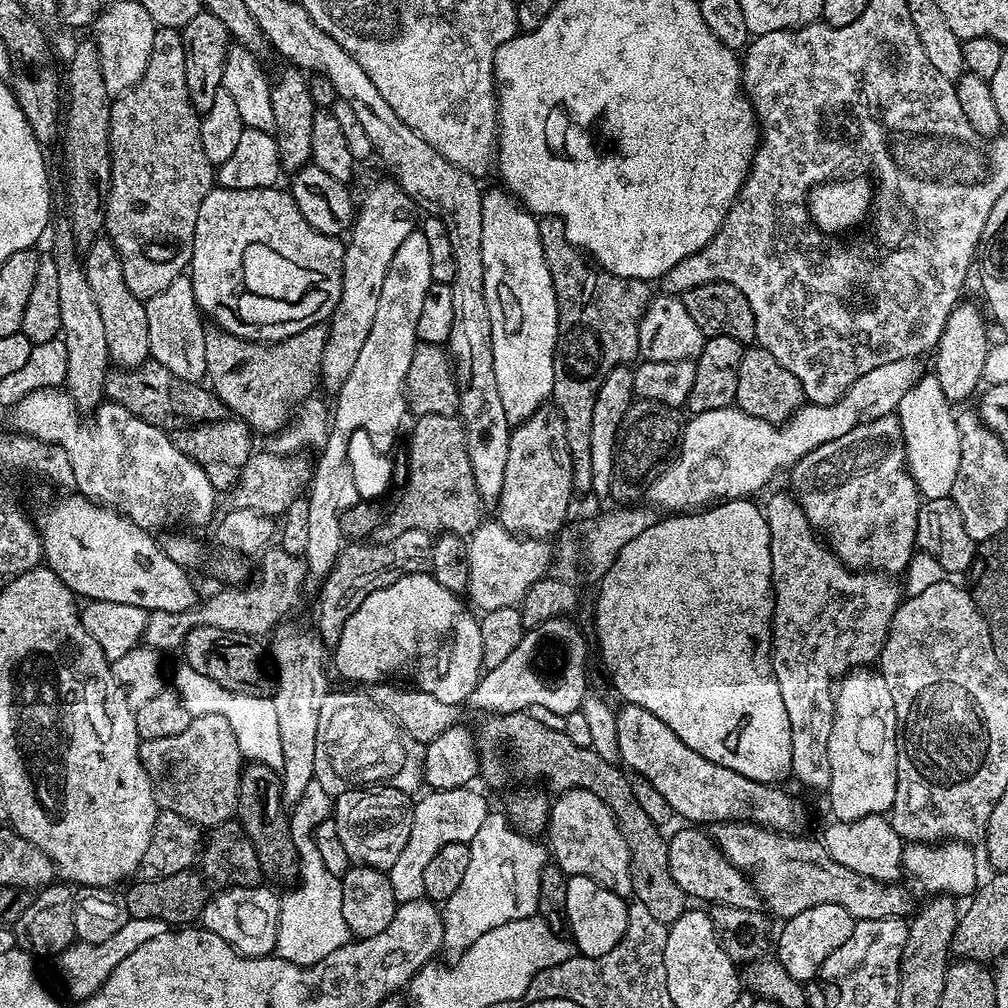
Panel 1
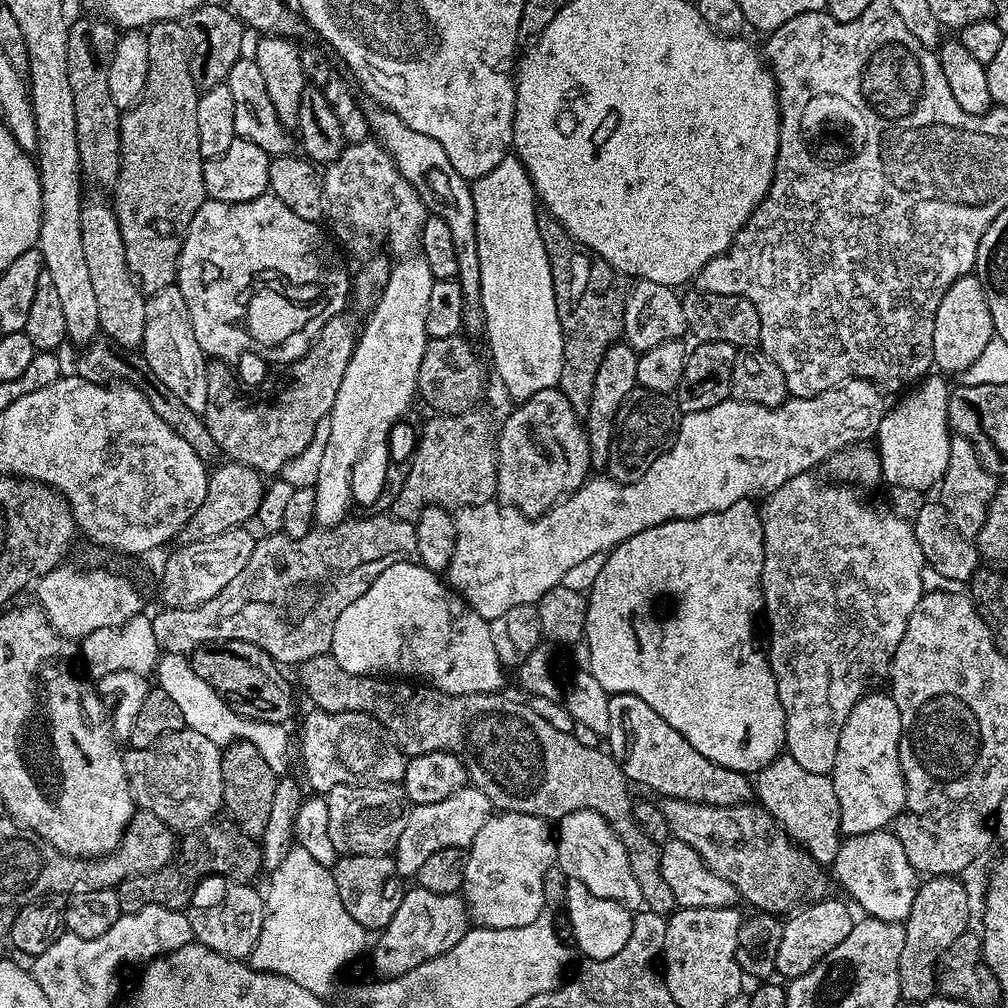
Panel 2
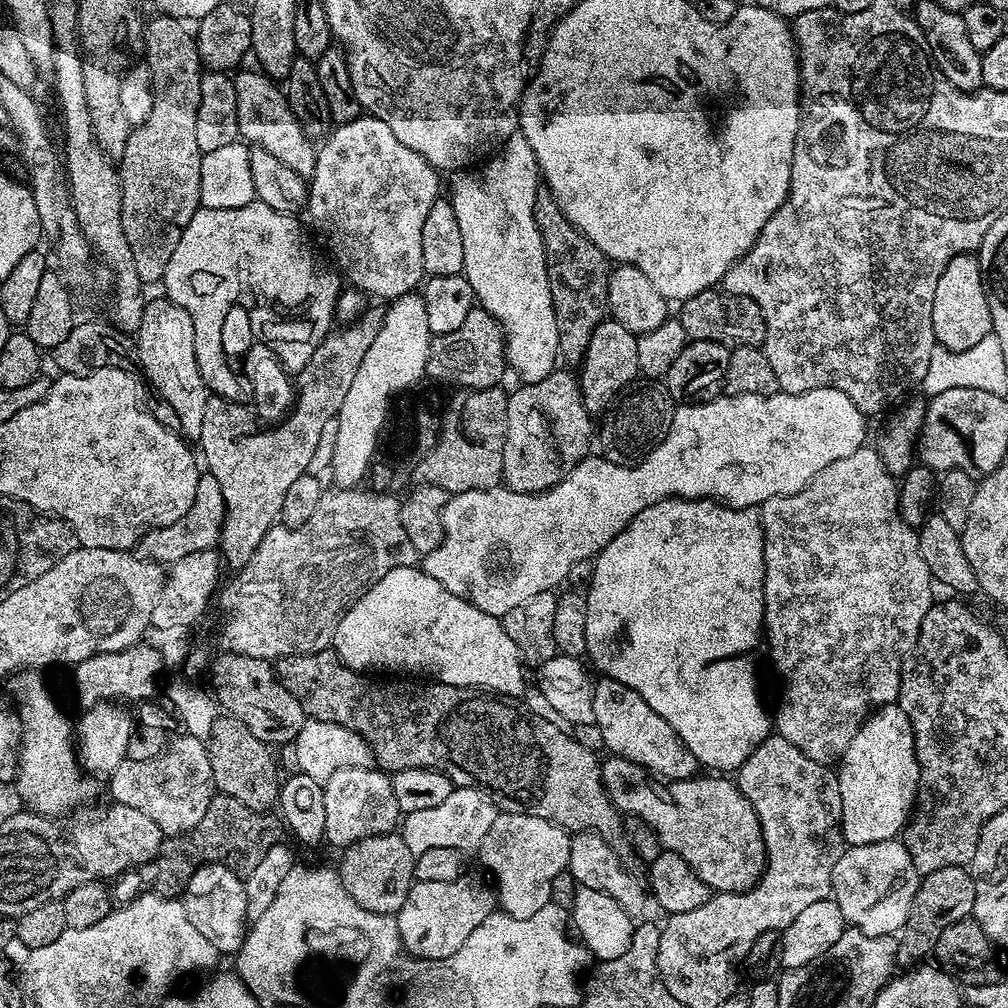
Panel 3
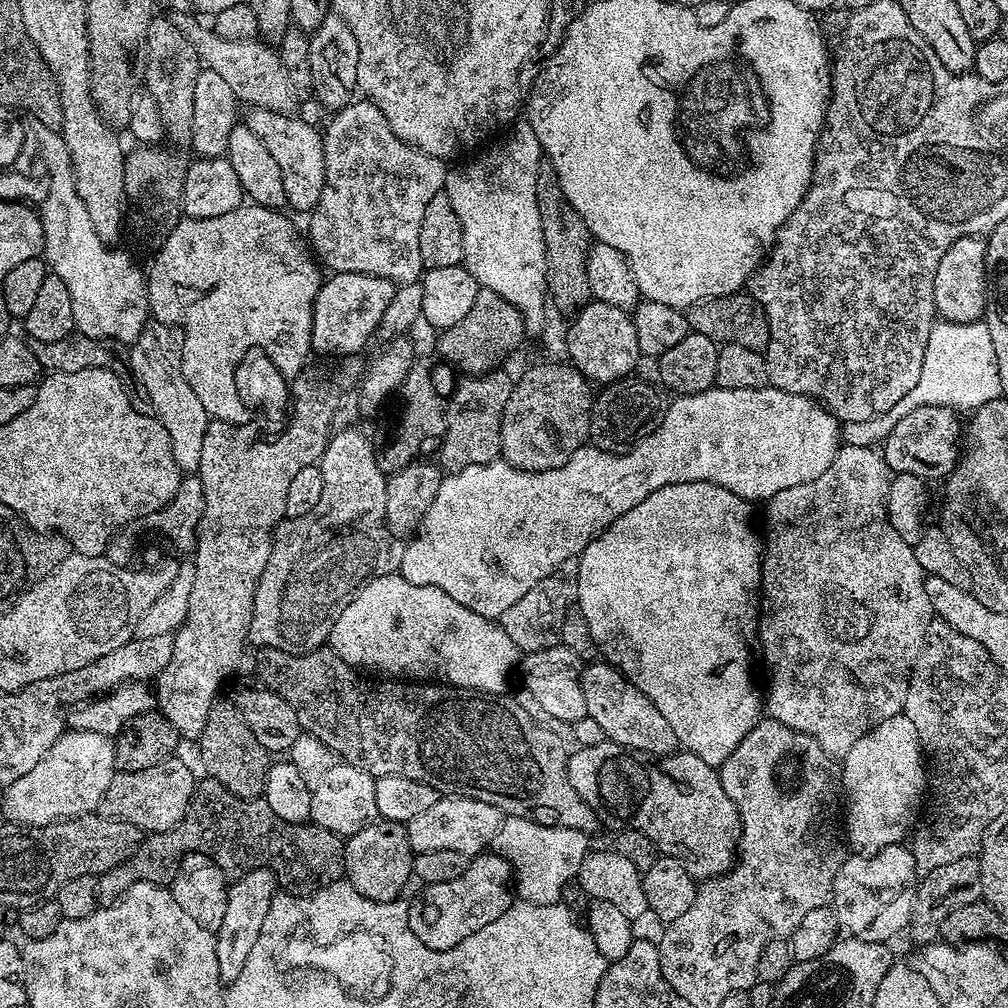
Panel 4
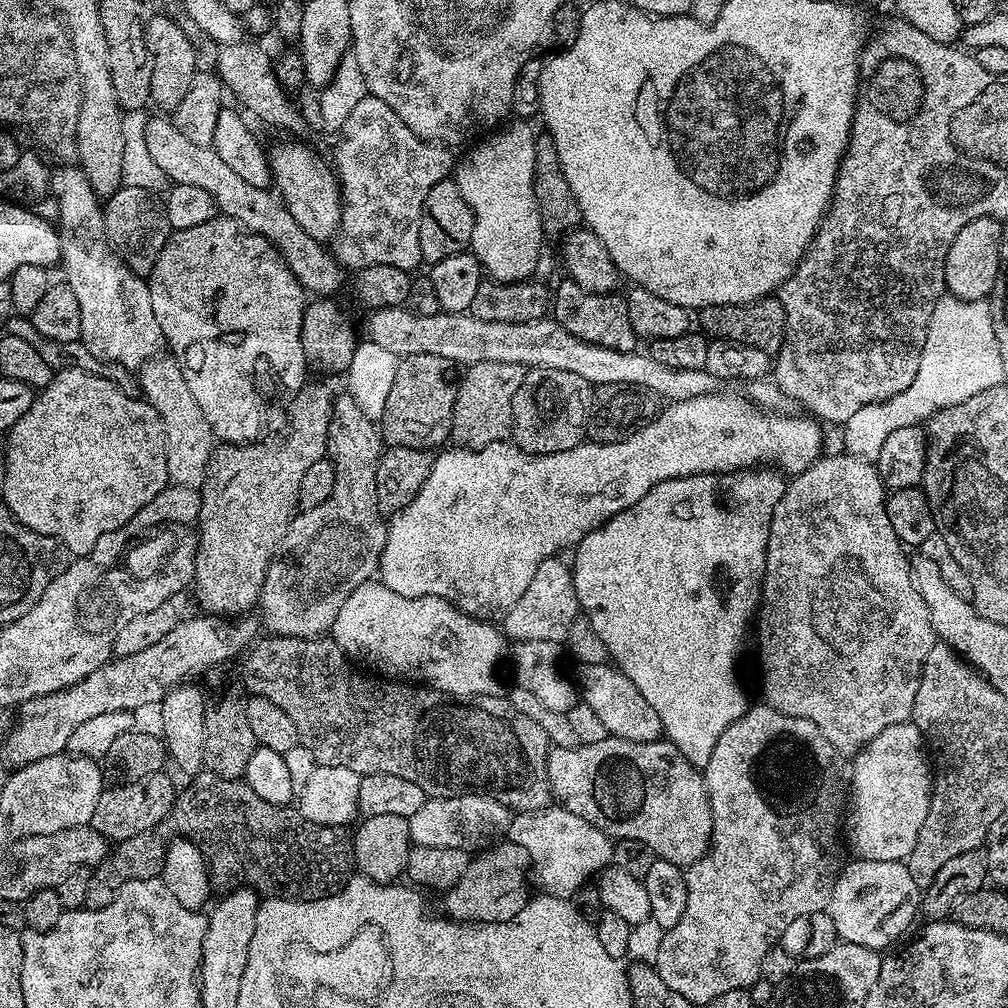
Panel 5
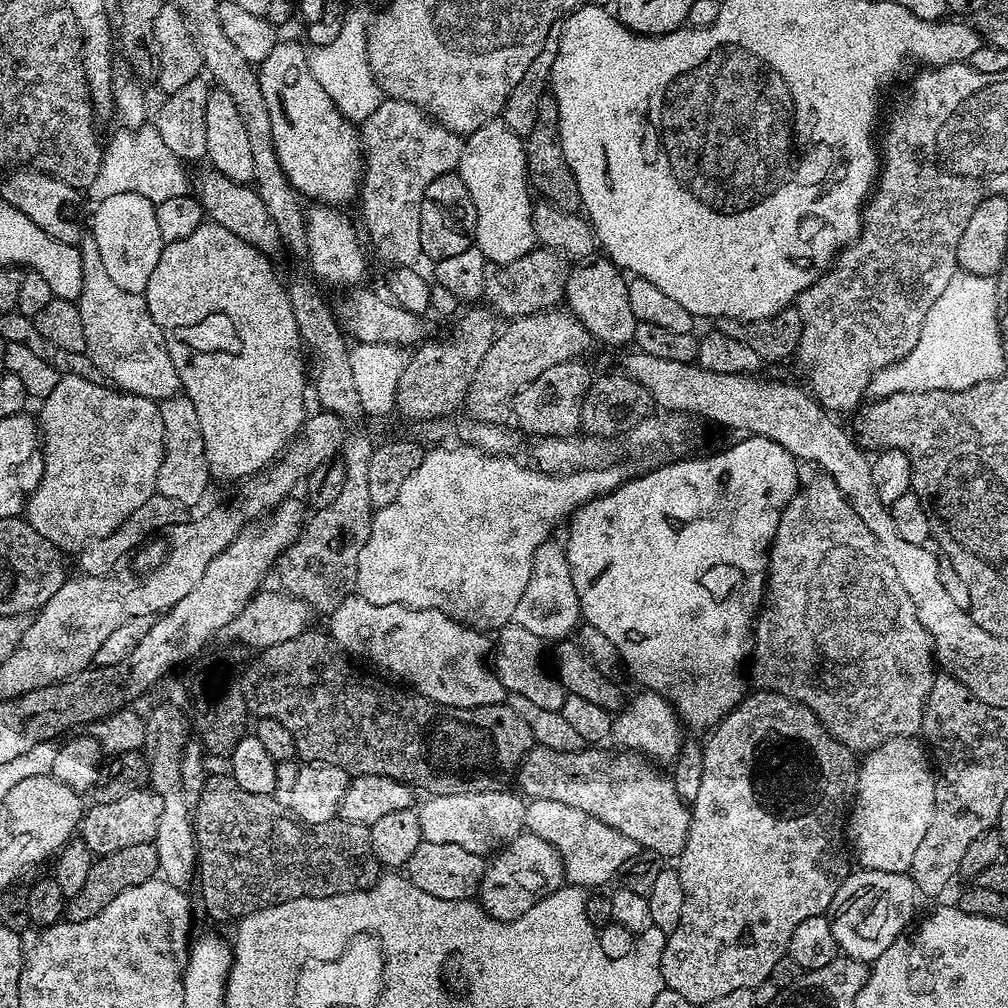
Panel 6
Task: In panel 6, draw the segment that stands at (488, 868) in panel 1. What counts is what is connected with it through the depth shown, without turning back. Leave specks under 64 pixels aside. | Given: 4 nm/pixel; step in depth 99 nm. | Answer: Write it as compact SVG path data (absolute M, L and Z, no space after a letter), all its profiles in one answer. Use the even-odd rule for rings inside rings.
M528 800L524 827L542 838L559 852L564 863L564 879L569 885L585 890L596 890L599 884L615 877L620 871L622 862L630 862L638 851L638 846L626 834L606 826L606 822L598 822L590 814L582 810L574 810L574 806L565 806L563 802L549 800Z

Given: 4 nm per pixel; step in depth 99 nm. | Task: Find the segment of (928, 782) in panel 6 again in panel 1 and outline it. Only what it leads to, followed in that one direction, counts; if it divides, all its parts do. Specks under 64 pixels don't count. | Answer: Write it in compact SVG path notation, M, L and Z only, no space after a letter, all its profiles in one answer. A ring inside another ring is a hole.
M865 666L839 681L835 689L836 713L830 730L832 781L826 790L832 820L854 822L858 818L887 813L896 789L896 742L898 721L894 698L886 678ZM841 683L841 684L840 684Z

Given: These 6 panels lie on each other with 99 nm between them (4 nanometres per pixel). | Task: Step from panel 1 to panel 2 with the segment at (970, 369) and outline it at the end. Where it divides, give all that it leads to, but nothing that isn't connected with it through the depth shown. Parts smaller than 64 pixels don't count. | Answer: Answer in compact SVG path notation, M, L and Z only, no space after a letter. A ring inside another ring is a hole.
M975 274L960 276L942 294L942 302L938 302L938 314L934 314L934 346L932 347L933 365L941 373L956 372L963 374L974 362L978 362L978 354L986 350L986 342L994 335L992 315L988 299L984 293L982 282Z

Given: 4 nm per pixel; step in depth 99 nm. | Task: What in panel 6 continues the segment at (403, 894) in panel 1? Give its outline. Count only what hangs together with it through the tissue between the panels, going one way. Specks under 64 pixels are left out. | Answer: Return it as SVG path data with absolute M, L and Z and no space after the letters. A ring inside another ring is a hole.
M453 790L445 796L429 795L428 801L415 809L418 826L422 826L422 840L442 842L446 846L462 846L462 850L470 850L470 854L491 857L525 831L526 800L523 795L513 792Z

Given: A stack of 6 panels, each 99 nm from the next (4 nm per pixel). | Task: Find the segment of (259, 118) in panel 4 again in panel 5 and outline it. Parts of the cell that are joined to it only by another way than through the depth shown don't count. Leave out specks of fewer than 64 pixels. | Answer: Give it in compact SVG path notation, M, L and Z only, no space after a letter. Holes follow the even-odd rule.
M307 143L276 144L270 148L270 165L274 177L274 188L280 200L290 210L294 222L310 234L310 238L328 242L340 229L340 181L331 163L328 164Z

